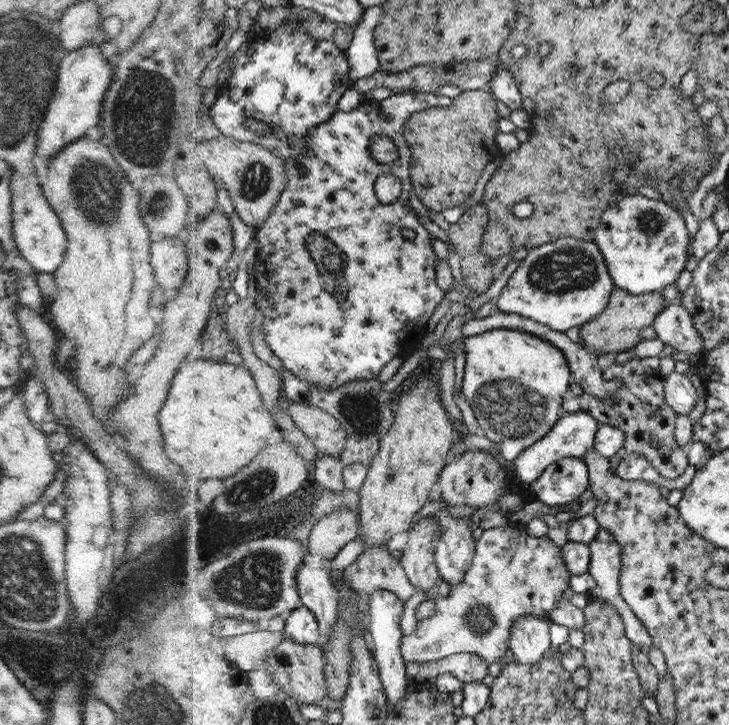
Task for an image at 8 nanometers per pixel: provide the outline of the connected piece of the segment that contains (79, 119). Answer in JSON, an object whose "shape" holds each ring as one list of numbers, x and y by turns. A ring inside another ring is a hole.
{"shape":[[100,42,63,53,60,59,54,96,38,132,36,154,44,160,52,160,67,144,85,136,88,128,100,124,104,98,115,69,114,58,105,60,101,55]]}

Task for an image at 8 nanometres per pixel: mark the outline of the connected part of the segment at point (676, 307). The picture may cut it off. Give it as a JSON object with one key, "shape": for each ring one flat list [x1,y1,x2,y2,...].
{"shape":[[681,304,668,305,651,326,657,338,678,351,696,354,703,348,703,337,695,329,690,312]]}

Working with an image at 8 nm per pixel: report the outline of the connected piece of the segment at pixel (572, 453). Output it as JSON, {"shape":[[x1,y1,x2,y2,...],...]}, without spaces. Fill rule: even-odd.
{"shape":[[584,411,565,413,564,418,560,418,542,440,536,441,534,445,513,460,516,467,515,478,518,478,522,484,530,486,543,474,544,469,554,465,556,461,568,457,584,458,588,452,594,449,599,426,598,421]]}

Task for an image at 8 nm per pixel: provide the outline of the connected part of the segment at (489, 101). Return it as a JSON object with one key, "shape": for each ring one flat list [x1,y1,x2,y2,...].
{"shape":[[486,89,465,91,456,96,450,106,424,110,407,122,405,137,413,150,411,178,415,186,414,192,426,207,440,213,462,204,472,194,488,162,501,157,501,150,495,141,495,134,500,132,496,127,500,118,496,104,496,98]]}

